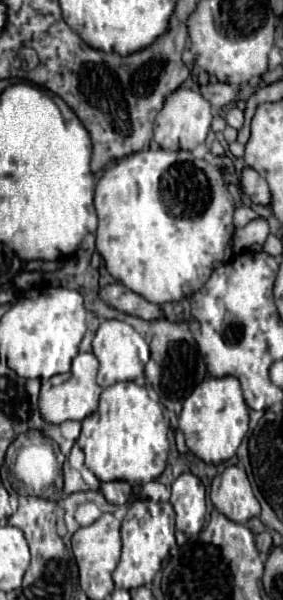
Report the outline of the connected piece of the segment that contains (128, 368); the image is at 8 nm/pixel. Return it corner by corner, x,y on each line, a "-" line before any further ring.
107,319
99,325
95,333
93,355
99,359
97,383
101,387
109,387
119,381
135,381
137,377
143,375
143,367
149,361
149,345
129,323
119,319

